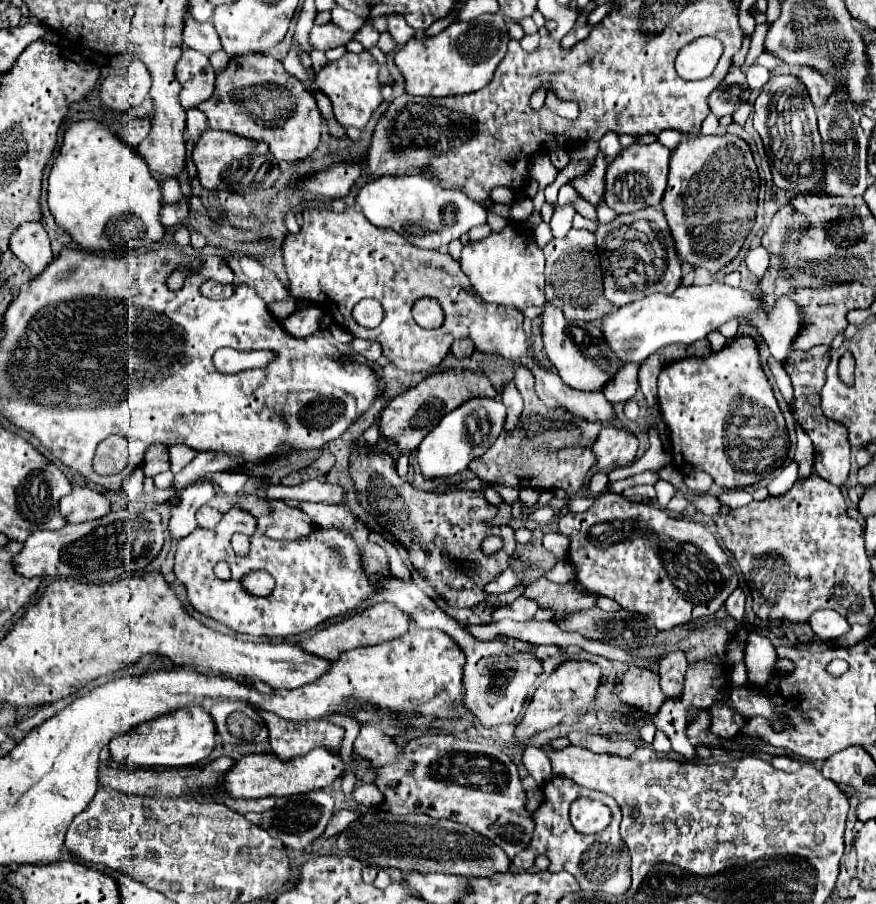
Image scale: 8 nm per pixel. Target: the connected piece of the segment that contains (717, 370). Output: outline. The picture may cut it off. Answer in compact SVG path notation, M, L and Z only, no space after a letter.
M736 336L728 346L708 356L682 358L666 364L658 376L658 406L668 428L674 466L692 466L696 470L708 472L724 490L758 484L772 472L772 468L766 466L764 458L746 458L746 452L754 446L766 446L762 444L762 440L758 440L760 434L756 432L756 426L766 422L776 422L776 426L782 426L782 412L774 398L768 376L764 374L764 368L760 364L758 342L752 336Z

